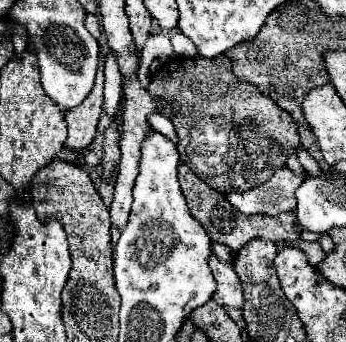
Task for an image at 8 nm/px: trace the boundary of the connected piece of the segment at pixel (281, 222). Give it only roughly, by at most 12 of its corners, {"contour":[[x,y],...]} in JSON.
{"contour":[[186,163],[178,167],[190,213],[212,241],[242,249],[254,237],[288,241],[314,267],[318,241],[298,241],[296,215],[244,215]]}

